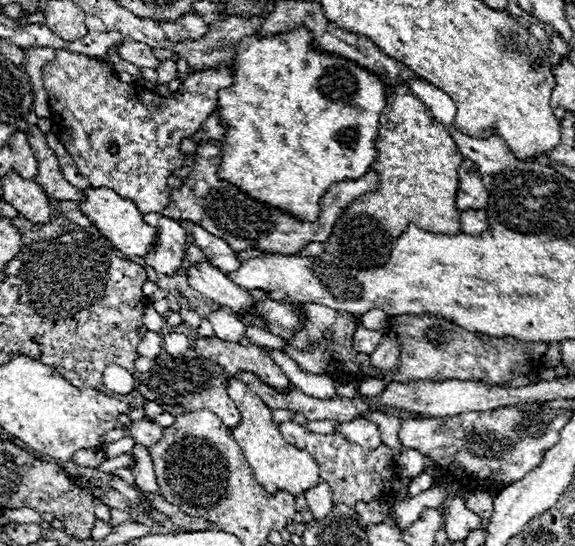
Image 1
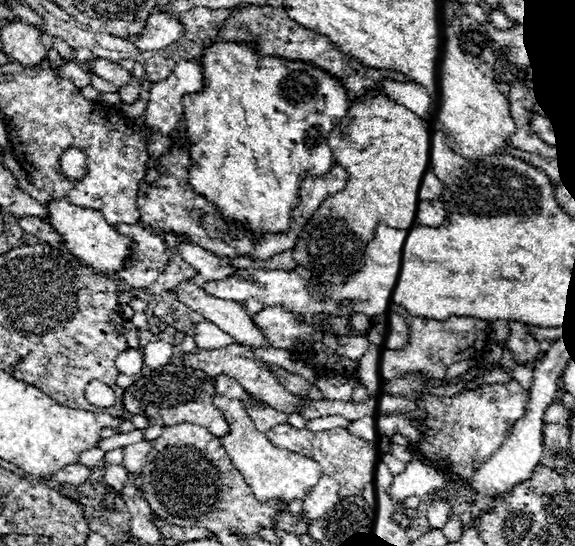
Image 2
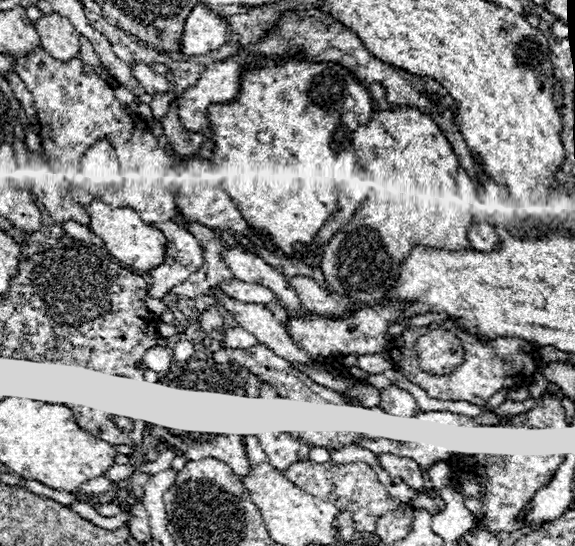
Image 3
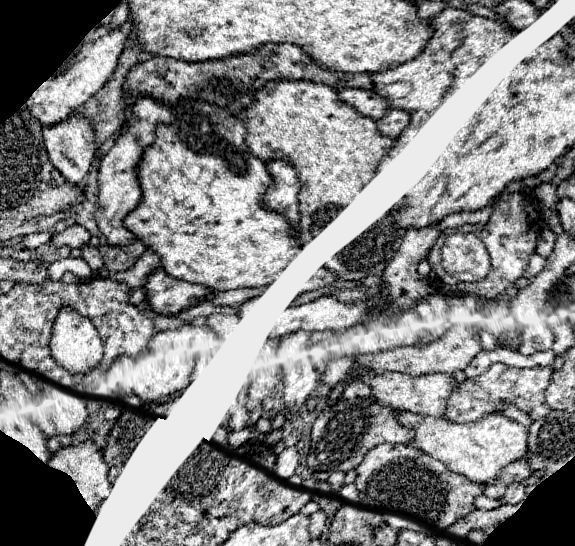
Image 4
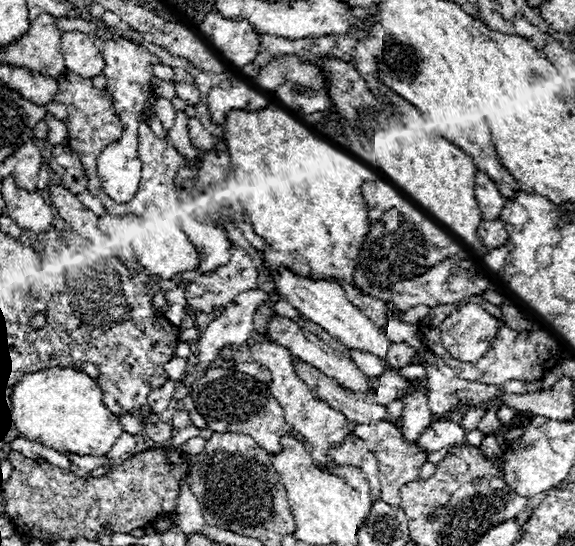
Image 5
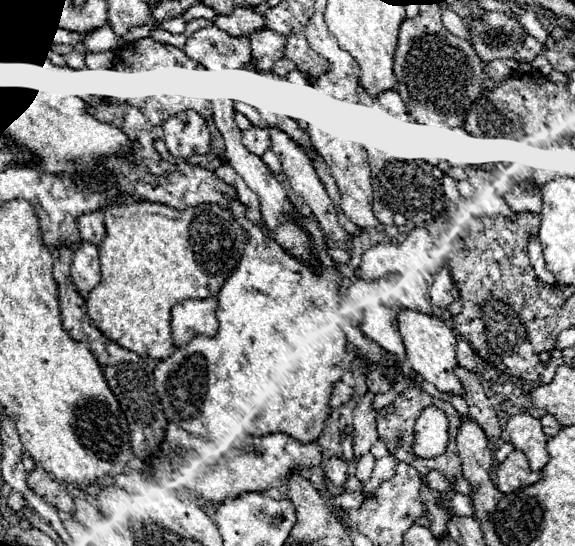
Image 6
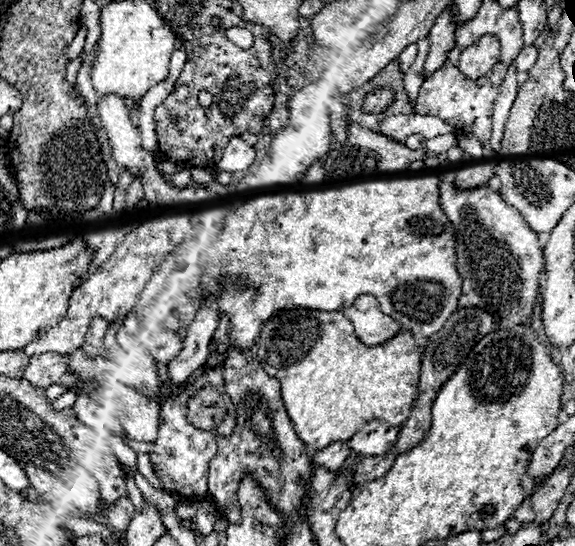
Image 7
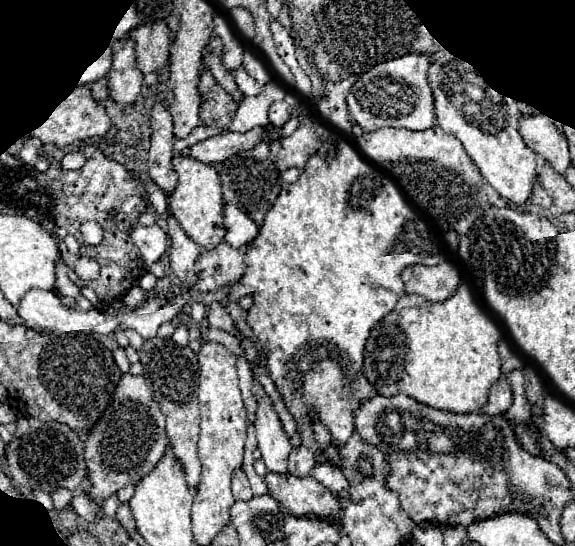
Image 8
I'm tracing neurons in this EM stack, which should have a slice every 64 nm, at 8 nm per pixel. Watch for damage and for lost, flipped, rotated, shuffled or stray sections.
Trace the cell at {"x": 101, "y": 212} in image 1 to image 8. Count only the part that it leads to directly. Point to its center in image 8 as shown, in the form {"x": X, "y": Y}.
{"x": 196, "y": 201}

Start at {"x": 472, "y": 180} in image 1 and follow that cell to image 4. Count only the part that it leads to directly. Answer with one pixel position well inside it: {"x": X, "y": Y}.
{"x": 368, "y": 102}

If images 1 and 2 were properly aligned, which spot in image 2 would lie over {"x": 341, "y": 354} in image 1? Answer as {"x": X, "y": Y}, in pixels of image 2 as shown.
{"x": 329, "y": 361}

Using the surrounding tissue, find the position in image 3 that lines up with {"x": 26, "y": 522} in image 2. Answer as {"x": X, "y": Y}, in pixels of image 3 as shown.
{"x": 41, "y": 542}

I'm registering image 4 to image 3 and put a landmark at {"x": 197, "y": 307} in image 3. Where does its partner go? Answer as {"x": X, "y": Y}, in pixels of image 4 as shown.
{"x": 279, "y": 388}

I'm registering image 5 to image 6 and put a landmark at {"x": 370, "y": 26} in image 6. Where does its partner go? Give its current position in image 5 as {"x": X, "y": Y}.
{"x": 321, "y": 510}

